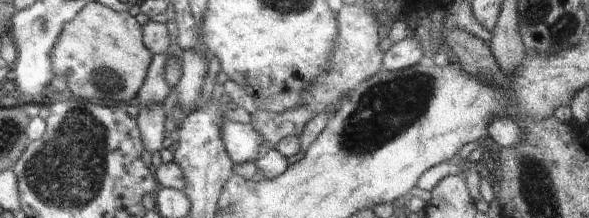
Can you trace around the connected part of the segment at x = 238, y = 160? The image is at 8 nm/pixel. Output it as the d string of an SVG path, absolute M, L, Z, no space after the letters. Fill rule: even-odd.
M227 120L224 123L223 143L228 151L229 158L234 165L241 165L247 161L256 161L262 153L264 144L261 135L250 124L233 123Z

